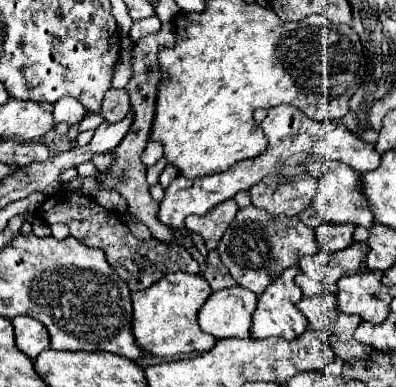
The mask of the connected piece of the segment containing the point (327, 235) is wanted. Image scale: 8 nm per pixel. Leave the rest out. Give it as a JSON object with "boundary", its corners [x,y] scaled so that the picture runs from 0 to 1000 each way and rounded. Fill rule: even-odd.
{"boundary":[[[816,576],[801,587],[801,618],[826,649],[861,649],[891,628],[896,581],[831,581]]]}

